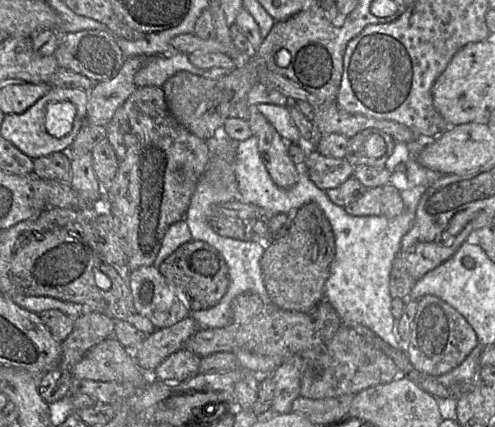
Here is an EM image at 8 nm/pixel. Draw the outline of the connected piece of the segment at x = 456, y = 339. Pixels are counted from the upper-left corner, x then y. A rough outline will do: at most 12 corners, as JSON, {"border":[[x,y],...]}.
{"border":[[432,294],[417,300],[406,354],[443,375],[477,344],[472,326]]}

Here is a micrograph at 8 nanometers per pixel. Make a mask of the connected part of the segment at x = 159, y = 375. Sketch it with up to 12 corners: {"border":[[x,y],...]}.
{"border":[[180,349],[153,372],[160,381],[181,382],[200,373],[201,357]]}

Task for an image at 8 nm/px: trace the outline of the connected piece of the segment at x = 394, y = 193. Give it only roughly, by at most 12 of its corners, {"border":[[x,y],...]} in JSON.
{"border":[[391,183],[344,207],[352,216],[396,217],[404,211]]}

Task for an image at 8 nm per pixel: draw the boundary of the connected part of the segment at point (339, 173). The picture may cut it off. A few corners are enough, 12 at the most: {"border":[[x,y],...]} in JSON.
{"border":[[308,150],[310,179],[324,191],[342,185],[354,170],[346,158]]}

